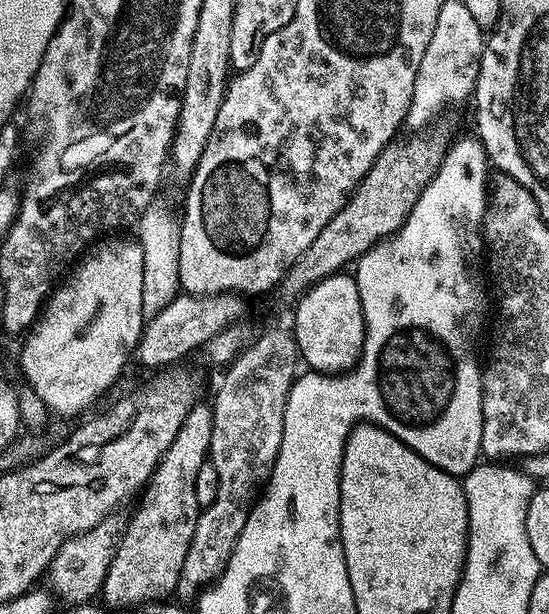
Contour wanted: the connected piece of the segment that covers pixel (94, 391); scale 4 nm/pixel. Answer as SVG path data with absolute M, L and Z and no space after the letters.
M108 238L100 243L75 265L73 276L65 275L55 285L35 324L23 337L24 345L20 348L20 366L28 379L27 387L36 392L47 409L53 413L61 412L64 416L72 416L90 407L119 378L128 355L137 351L140 333L146 323L146 310L142 306L144 251L139 239Z

